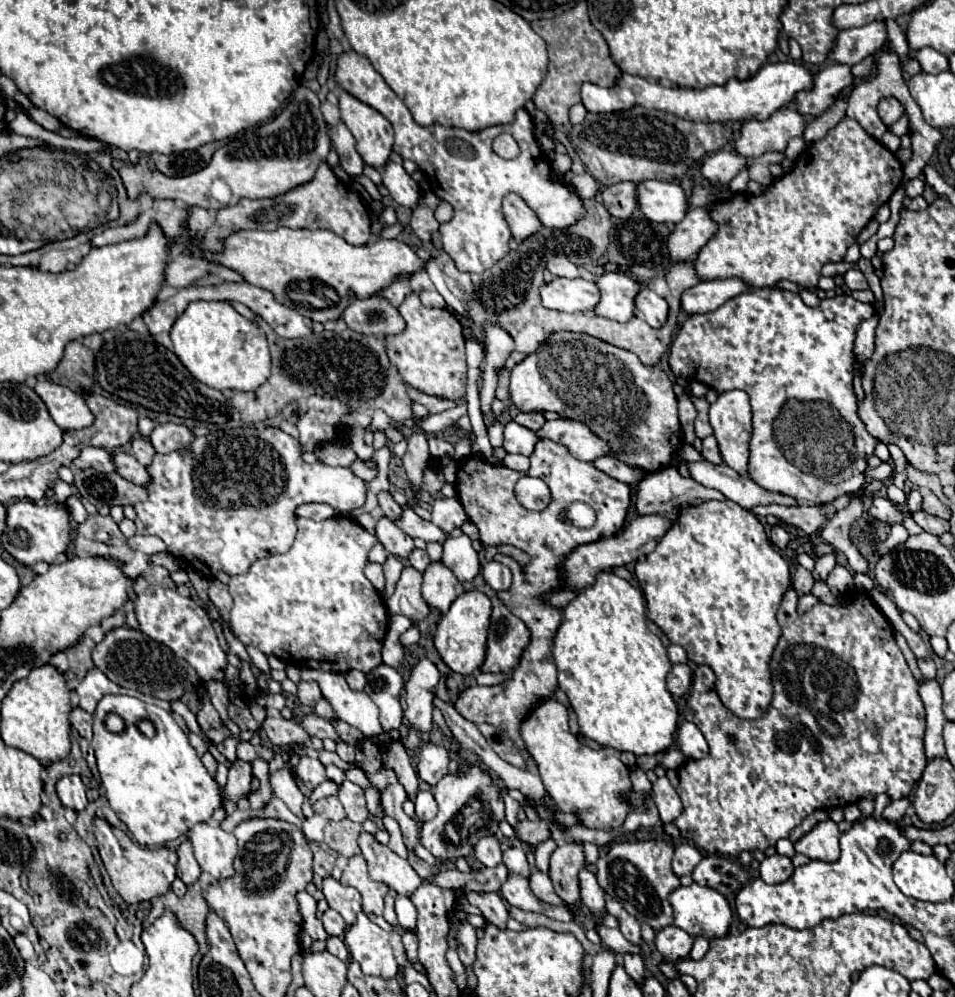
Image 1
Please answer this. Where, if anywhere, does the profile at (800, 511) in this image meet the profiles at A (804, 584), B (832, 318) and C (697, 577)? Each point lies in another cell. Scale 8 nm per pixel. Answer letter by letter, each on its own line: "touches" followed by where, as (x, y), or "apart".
A: apart
B: touches (810, 503)
C: touches (756, 515)

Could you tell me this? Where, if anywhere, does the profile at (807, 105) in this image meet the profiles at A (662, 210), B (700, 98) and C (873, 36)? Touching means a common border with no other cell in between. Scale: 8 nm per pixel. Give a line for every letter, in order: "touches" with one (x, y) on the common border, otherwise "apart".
A: apart
B: touches (802, 89)
C: touches (839, 63)

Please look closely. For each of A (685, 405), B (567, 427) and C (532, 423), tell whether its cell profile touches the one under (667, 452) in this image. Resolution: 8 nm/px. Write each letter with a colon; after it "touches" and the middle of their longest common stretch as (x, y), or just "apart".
A: touches (679, 420)
B: touches (590, 430)
C: touches (532, 411)

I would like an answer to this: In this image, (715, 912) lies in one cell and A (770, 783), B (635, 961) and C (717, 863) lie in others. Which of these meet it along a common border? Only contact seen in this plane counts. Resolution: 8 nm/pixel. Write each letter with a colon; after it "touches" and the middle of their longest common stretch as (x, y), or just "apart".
A: apart
B: apart
C: touches (711, 888)

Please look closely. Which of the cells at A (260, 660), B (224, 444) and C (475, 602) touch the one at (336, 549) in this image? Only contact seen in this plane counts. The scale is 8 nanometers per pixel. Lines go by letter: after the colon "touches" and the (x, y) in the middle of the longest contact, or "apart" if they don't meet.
A: touches (258, 649)
B: touches (272, 555)
C: apart

